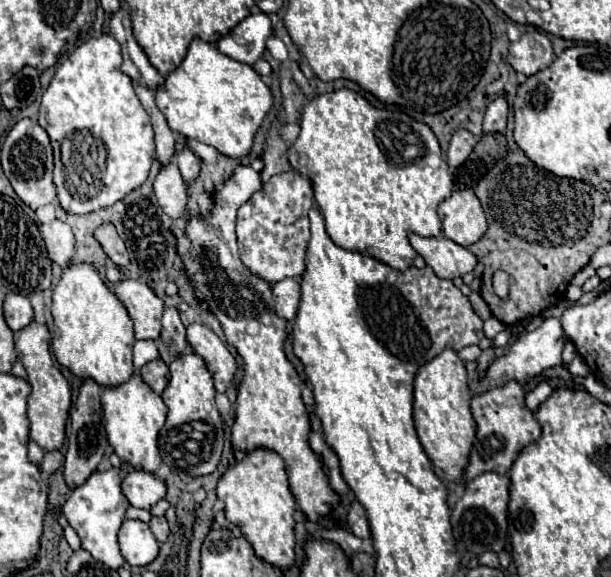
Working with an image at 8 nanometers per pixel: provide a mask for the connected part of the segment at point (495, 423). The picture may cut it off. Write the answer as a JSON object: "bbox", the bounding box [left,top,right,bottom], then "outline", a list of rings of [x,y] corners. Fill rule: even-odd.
{"bbox":[461,380,541,482],"outline":[[[507,380],[503,386],[495,386],[483,394],[473,396],[471,412],[477,422],[477,440],[473,444],[469,466],[461,482],[467,482],[483,472],[507,474],[521,450],[541,436],[541,426],[535,420],[535,414],[525,406],[525,390],[517,380]]]}

